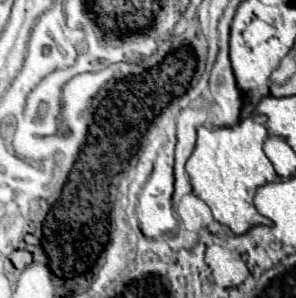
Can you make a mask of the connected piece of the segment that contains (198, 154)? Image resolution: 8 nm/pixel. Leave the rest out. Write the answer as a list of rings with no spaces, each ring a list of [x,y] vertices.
[[[248,117],[230,129],[198,129],[198,139],[192,155],[186,161],[186,173],[190,175],[192,195],[202,199],[214,219],[226,227],[234,235],[244,235],[256,225],[272,225],[270,219],[264,219],[254,207],[256,189],[264,183],[280,181],[276,171],[272,169],[270,161],[262,151],[262,143],[266,139],[266,129],[256,129],[256,123]]]

